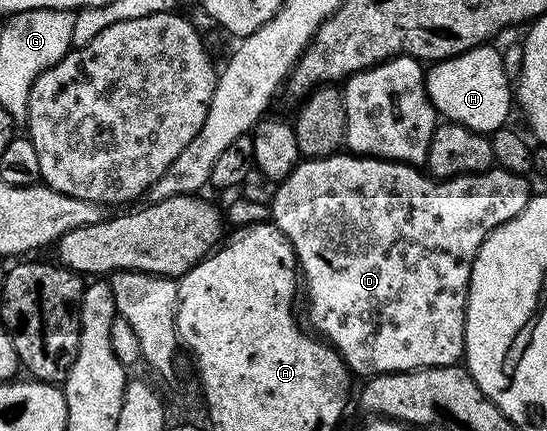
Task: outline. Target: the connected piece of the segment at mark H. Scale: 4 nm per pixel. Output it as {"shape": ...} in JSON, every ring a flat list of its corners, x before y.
{"shape":[[482,45,452,59,434,62,425,72,425,88,442,120,482,133,495,132,510,122,511,75,509,79,505,63,493,45]]}

